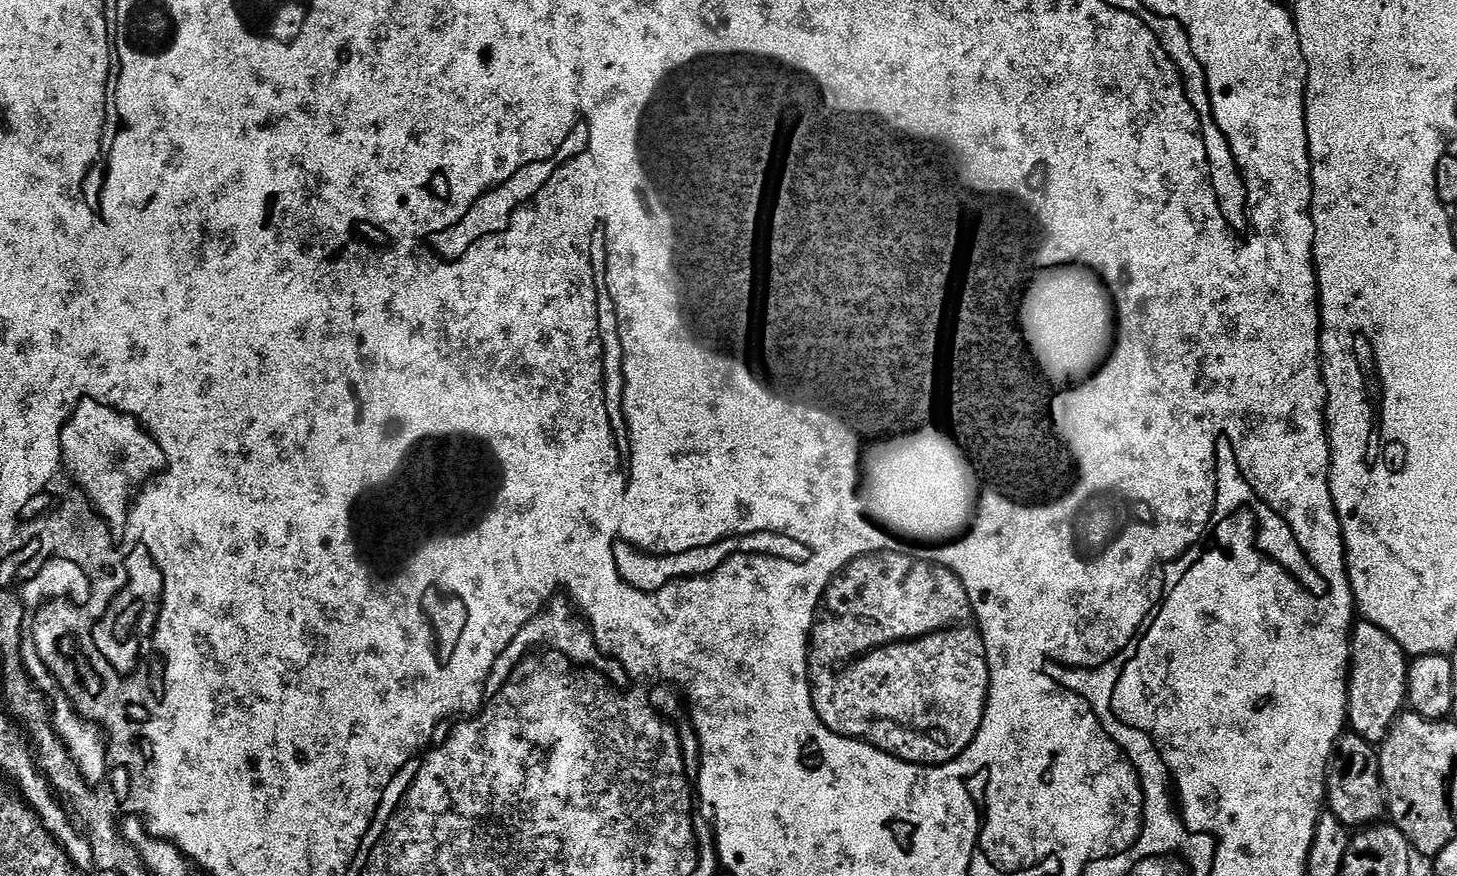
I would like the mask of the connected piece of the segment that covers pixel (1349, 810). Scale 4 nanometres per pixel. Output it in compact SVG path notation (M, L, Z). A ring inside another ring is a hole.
M1351 730L1345 731L1328 766L1327 811L1333 812L1349 830L1363 830L1379 821L1386 812L1384 783L1380 773L1380 754L1377 745L1358 738Z

